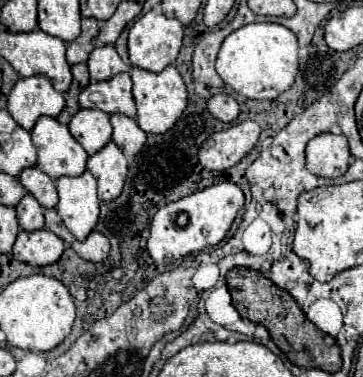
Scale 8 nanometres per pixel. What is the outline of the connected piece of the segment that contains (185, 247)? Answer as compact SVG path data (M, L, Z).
M230 181L216 183L212 187L206 187L202 191L196 191L192 195L186 195L178 201L160 207L150 225L150 239L148 239L150 257L160 265L172 265L174 261L178 261L188 253L218 245L226 237L232 221L236 219L236 213L242 207L244 207L244 193L238 185Z

